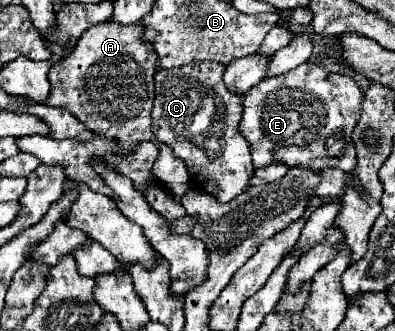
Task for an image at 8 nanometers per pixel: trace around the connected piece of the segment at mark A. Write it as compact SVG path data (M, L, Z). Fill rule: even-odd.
M103 21L91 25L71 55L57 61L49 71L51 93L45 105L69 109L87 129L103 137L113 137L121 143L121 151L129 153L139 141L153 141L159 147L159 157L153 167L153 175L167 185L167 189L181 197L189 189L187 167L181 159L169 153L169 147L155 141L151 131L151 107L153 107L153 75L157 69L157 53L153 45L143 41L145 25L123 25L117 21Z

